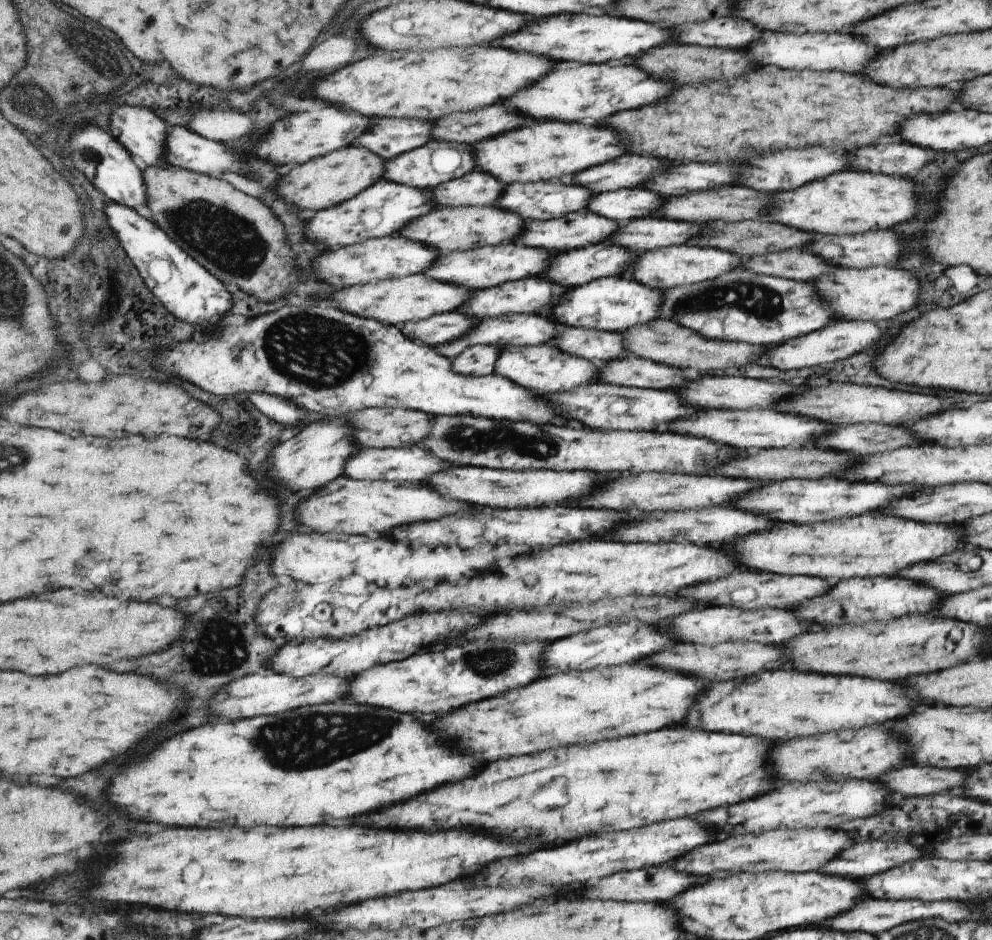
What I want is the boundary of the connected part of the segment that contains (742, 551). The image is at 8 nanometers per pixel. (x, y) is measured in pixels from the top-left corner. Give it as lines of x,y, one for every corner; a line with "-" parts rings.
865,514
865,516
859,516
859,518
841,518
841,520
833,520
833,522
821,522
821,524
803,524
803,526
795,526
795,524
781,524
781,526
775,526
771,530
763,530
759,534
749,534
749,538
743,538
739,542
735,542
733,546
729,544
727,550
733,550
737,554
737,558
743,562
743,566
747,568
753,568
753,572
775,572
775,574
803,574
803,576
819,576
819,578
853,578
853,576
887,576
887,574
895,574
897,570
905,568
905,566
913,566
917,562
933,562
935,558
943,556
943,554
949,554
953,552
955,548
961,544
961,532
959,528
955,528
953,524
923,524
923,522
913,522
913,520
903,520
903,518
891,518
891,516
871,516
871,514

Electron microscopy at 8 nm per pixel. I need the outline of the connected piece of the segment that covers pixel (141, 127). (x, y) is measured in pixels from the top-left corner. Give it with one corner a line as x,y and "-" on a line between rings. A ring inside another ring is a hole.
129,104
112,108
108,112
107,128
128,154
140,158
146,168
168,166
163,160
167,127
149,108

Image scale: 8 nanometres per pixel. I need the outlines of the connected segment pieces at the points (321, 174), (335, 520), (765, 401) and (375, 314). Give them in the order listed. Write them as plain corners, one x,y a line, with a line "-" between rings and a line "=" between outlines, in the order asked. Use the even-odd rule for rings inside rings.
345,146
325,156
299,164
281,180
277,194
301,210
321,210
345,202
381,179
383,162
377,154
356,146
=
335,478
333,482
321,486
313,496
309,496
299,508
297,518
303,526
315,532
335,532
335,534
368,535
389,534
391,526
413,524
423,520
437,520
449,514
467,514
477,509
467,502
445,500
425,483
387,482
370,480
349,480
=
741,377
697,378
691,384
687,384
683,390
679,390
679,396
683,396
693,406
705,406
705,408
735,408
735,410
747,410
751,408
773,408
779,400
787,398
789,394
797,392
795,386
789,382
781,382
777,378
750,379
=
425,274
407,275
374,283
351,285
335,289
326,300
334,301
339,310
353,316
373,319
385,325
398,326
403,322
417,322
433,314
457,311
457,308
471,296
472,290
465,286
455,286
446,282
437,282

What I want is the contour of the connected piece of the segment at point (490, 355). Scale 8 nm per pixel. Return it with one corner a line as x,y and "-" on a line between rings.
471,346
450,359
450,369
461,376
475,376
475,378
489,376
493,373
497,356
499,351
493,346

